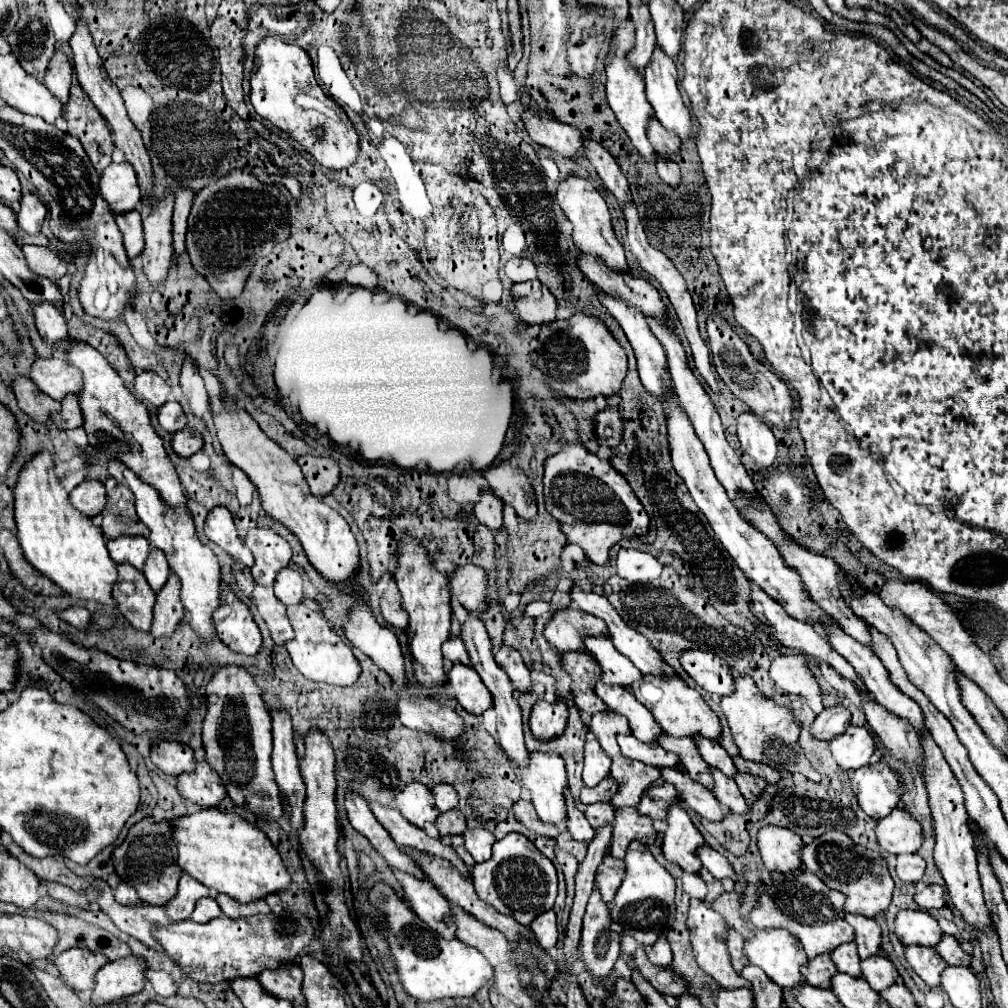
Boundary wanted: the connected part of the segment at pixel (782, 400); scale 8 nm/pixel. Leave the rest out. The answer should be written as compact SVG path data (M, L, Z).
M708 317L708 337L710 337L710 353L712 353L712 363L720 375L720 379L726 383L726 387L744 401L750 411L762 419L770 421L774 427L782 427L782 431L790 431L790 421L794 413L794 399L790 395L788 385L774 373L770 371L764 363L756 361L752 353L748 351L748 345L732 331L728 321L724 317Z

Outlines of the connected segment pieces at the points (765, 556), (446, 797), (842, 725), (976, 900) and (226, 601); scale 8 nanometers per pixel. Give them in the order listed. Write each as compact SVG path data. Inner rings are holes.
M670 399L670 407L668 407L668 441L670 441L672 465L674 465L676 473L684 479L692 499L696 501L700 511L706 515L716 537L726 547L726 551L736 561L736 565L744 571L744 575L754 585L764 589L764 593L768 593L774 601L778 601L790 617L796 617L798 621L808 621L812 627L838 625L838 621L834 621L834 617L828 617L824 613L824 609L820 609L820 605L816 605L816 601L812 601L812 597L808 597L808 591L804 589L804 583L800 581L800 575L796 575L786 565L786 561L784 561L784 557L780 557L780 551L776 549L776 545L772 545L772 541L768 541L768 537L764 537L756 527L752 527L750 521L744 519L736 507L732 507L728 495L724 493L724 487L716 481L716 475L710 467L704 445L696 437L686 413L676 405L674 399Z
M448 783L432 785L430 791L432 791L434 799L436 799L436 807L438 807L438 811L450 811L450 809L454 809L454 807L458 805L458 795L456 795L454 787L448 785Z
M836 705L836 707L828 707L824 709L812 723L812 729L810 733L816 737L816 739L824 739L824 741L830 741L834 739L836 735L844 733L850 725L850 713L848 709L844 709L842 705Z
M926 737L922 741L924 747L924 781L928 789L928 799L930 799L930 809L932 809L932 819L934 819L934 831L936 831L936 847L934 847L934 861L946 881L946 891L954 907L960 911L964 921L976 929L976 927L988 927L992 925L992 917L984 905L984 895L982 895L982 885L980 877L976 871L976 851L974 851L974 837L968 827L968 813L964 807L964 795L962 789L952 773L948 769L948 763L944 761L944 755L940 753L940 747Z
M222 593L222 605L214 615L216 633L222 643L226 643L232 651L256 657L262 647L260 629L256 627L248 607L232 593Z

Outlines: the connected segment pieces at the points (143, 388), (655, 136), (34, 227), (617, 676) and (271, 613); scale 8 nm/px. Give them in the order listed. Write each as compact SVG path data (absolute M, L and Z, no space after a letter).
M142 371L138 377L136 377L136 383L134 383L134 391L136 395L152 405L152 407L160 407L168 401L168 395L170 395L170 387L164 383L164 379L160 379L156 373L152 371Z
M656 119L648 127L648 139L662 159L674 159L674 155L680 153L680 139L666 131Z
M22 195L20 213L16 215L16 219L18 219L18 225L28 235L40 233L44 217L46 217L46 205L36 195Z
M586 637L584 647L598 661L604 683L628 687L642 677L642 673L632 665L632 661L620 655L606 637Z
M256 585L252 591L252 603L258 609L260 617L266 621L274 643L282 645L294 637L294 631L286 617L286 607L284 607L284 603L280 603L276 599L276 595L270 587Z

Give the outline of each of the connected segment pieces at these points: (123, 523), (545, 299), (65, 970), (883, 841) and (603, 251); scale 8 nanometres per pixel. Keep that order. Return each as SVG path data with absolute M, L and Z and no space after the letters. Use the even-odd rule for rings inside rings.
M122 483L108 491L108 503L102 509L102 533L106 539L116 539L122 535L144 535L148 537L148 527L144 531L144 523L136 517L132 491ZM132 511L132 515L130 515Z
M538 279L526 283L514 283L512 297L518 315L524 323L542 325L556 319L556 299Z
M68 949L56 957L54 965L58 969L58 977L76 993L92 991L96 971L108 959L100 953L92 953L88 949Z
M896 807L888 817L878 821L876 839L886 853L916 853L922 843L920 823L912 819L908 811Z
M568 177L558 187L558 203L560 203L564 215L574 225L574 245L576 245L576 249L580 253L598 257L600 261L604 261L604 265L608 265L608 269L614 269L618 273L630 273L630 267L628 267L626 257L624 257L624 247L616 241L614 231L612 231L612 223L610 223L610 213L608 213L606 201L594 189L592 183L588 183L582 177Z

